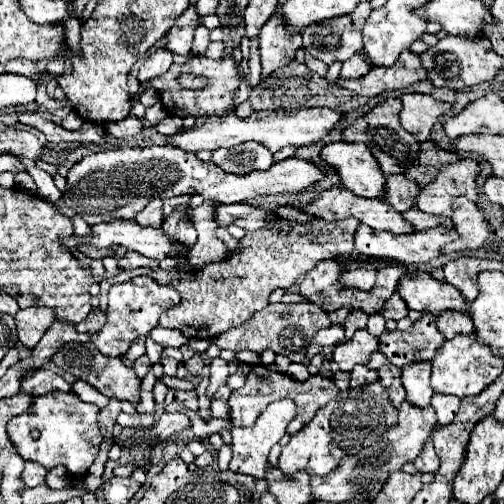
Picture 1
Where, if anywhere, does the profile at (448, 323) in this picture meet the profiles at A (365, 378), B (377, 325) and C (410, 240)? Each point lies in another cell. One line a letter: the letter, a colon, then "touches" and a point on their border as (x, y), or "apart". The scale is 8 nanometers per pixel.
A: apart
B: apart
C: apart

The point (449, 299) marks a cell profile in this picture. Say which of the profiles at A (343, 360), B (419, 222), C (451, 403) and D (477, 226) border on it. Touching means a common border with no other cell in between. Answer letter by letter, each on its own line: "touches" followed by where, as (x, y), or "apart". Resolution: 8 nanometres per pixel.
A: apart
B: apart
C: apart
D: apart

